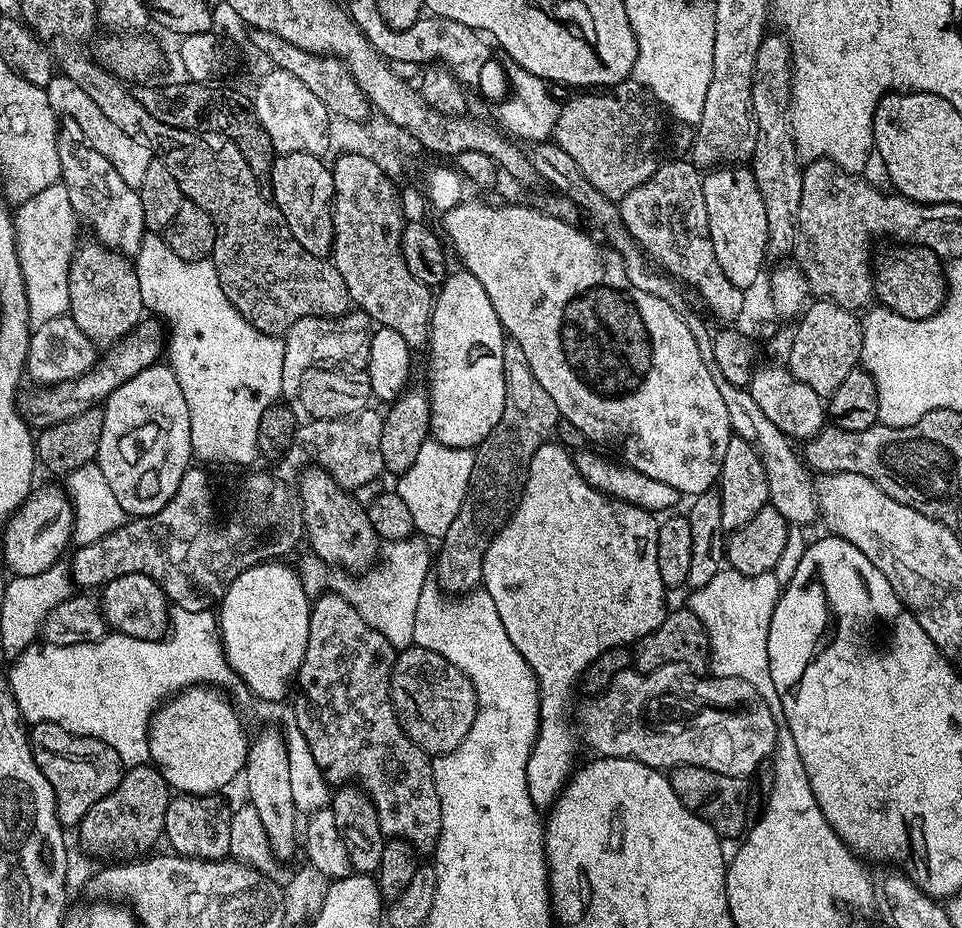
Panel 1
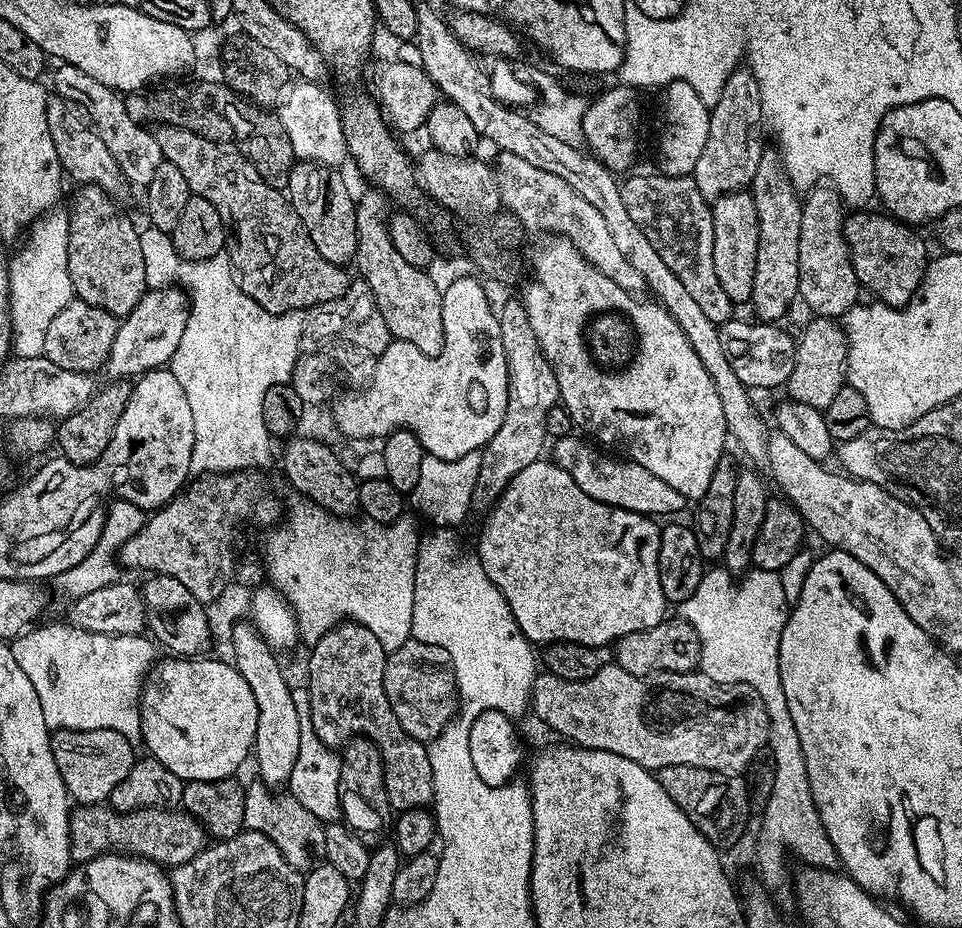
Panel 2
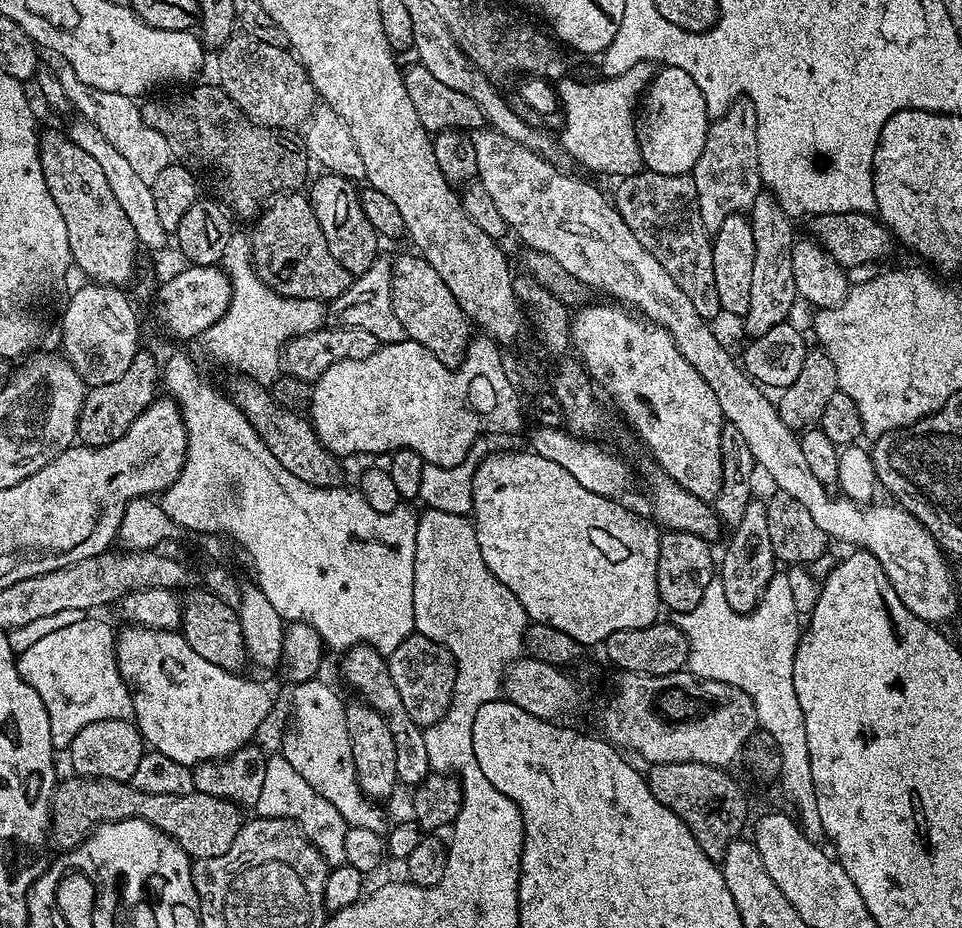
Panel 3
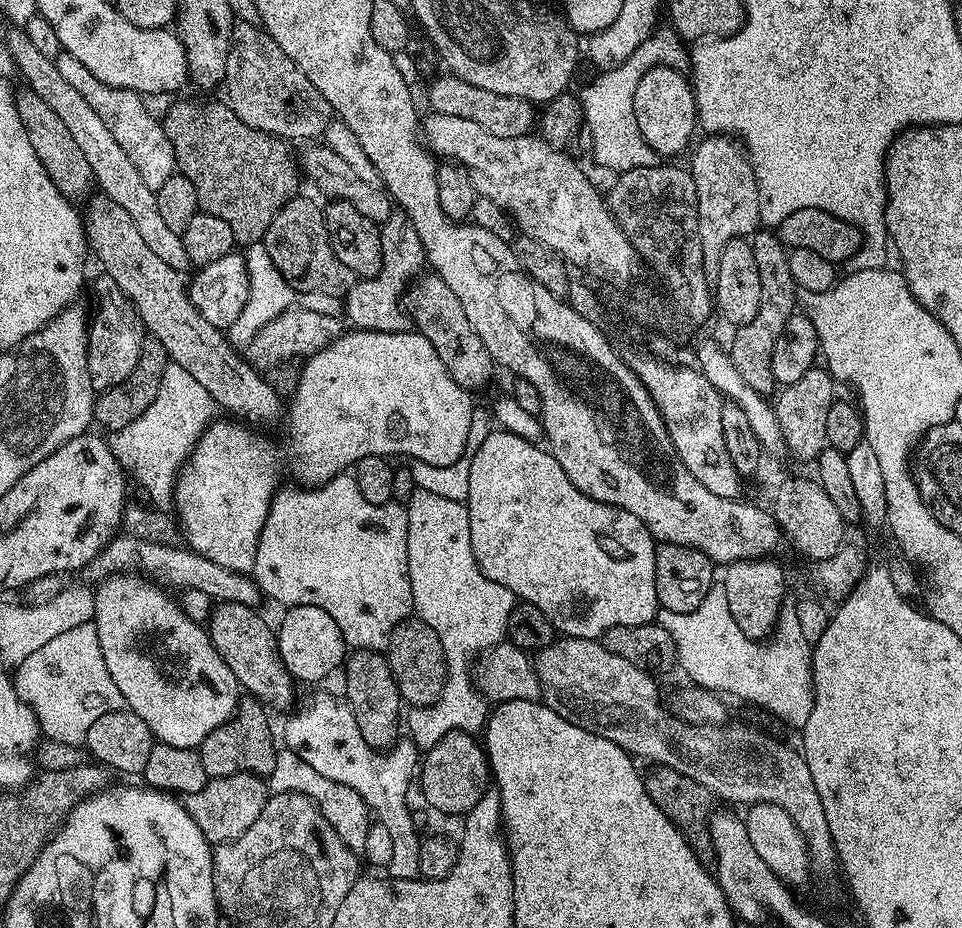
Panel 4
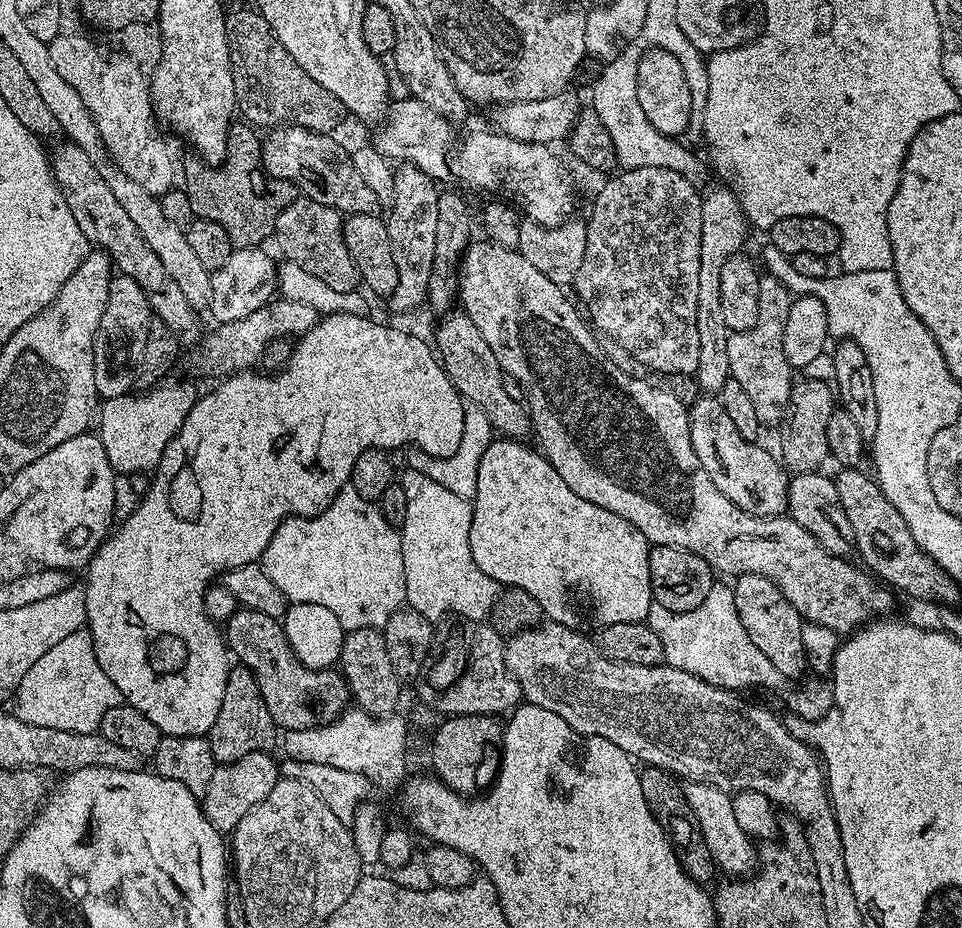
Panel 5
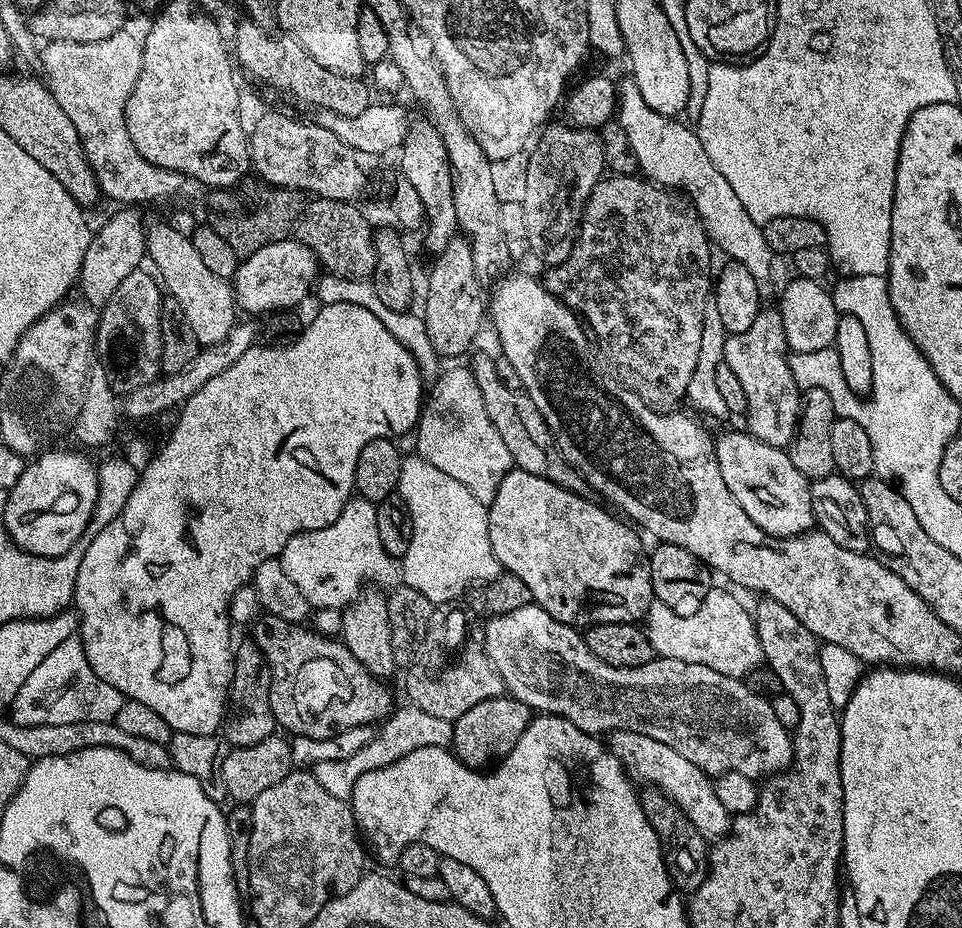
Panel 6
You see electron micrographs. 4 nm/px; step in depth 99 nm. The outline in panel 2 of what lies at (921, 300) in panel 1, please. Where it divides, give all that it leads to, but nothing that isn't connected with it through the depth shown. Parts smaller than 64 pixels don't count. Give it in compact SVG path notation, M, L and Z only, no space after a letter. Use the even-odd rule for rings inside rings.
M852 210L844 218L844 241L848 247L848 253L854 266L854 274L858 282L865 289L873 292L873 297L879 298L892 308L902 308L909 304L916 291L920 288L920 283L924 277L924 271L928 269L930 253L924 245L924 240L919 236L915 227L909 226L902 220L887 211L868 212L872 210Z

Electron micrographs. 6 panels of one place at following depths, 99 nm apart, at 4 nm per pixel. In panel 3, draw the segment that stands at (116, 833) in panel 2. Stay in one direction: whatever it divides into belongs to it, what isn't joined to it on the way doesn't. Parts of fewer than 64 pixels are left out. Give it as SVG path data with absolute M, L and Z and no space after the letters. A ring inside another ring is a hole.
M69 775L69 780L61 779L56 785L56 792L52 796L52 823L50 825L50 840L57 844L60 852L68 852L71 848L77 848L87 836L90 836L98 824L109 824L115 820L126 818L142 818L154 826L158 826L166 835L174 837L186 850L186 854L193 861L206 858L218 858L218 854L226 854L230 846L234 846L234 838L238 838L240 827L246 822L241 805L232 800L214 798L210 794L191 792L181 796L170 794L146 794L142 790L132 787L131 783L123 780L91 780L89 776Z

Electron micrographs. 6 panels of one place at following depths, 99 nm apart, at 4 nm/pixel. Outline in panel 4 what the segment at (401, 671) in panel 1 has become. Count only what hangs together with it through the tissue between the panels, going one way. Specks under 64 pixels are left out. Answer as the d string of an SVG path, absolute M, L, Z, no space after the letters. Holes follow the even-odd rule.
M419 618L403 620L392 632L386 649L386 659L394 682L400 691L401 701L413 708L425 708L435 704L444 694L444 681L448 668L444 665L444 651L438 634Z

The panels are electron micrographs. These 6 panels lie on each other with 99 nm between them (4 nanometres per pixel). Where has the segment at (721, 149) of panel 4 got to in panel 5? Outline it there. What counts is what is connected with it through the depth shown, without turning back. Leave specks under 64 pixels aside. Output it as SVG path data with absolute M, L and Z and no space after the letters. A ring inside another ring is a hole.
M731 187L712 188L702 196L702 254L698 266L698 366L694 380L708 394L718 394L730 378L730 357L726 354L729 330L722 318L722 262L737 255L750 233L748 219L740 205L740 197Z

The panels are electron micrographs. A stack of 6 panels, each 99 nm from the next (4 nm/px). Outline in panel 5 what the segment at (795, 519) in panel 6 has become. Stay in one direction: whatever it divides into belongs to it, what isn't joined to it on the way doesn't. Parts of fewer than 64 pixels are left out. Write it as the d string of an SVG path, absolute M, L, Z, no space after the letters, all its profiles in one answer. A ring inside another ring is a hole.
M700 394L688 408L690 442L698 462L710 474L710 482L742 510L755 516L782 516L788 511L789 473L775 455L772 456L759 443L742 438L734 421L722 410L722 402L712 394Z

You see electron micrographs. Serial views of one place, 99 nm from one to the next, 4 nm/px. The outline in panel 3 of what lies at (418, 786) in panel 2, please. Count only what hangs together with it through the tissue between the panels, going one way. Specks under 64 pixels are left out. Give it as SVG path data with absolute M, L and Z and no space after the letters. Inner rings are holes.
M355 644L343 653L342 660L344 660L345 682L360 695L357 697L363 703L382 713L394 734L394 750L398 754L397 781L401 785L415 786L420 784L433 771L430 754L426 754L424 729L414 722L414 718L410 718L410 714L406 714L406 706L402 706L402 698L394 686L394 678L390 678L387 659L377 648L372 648L368 644Z

